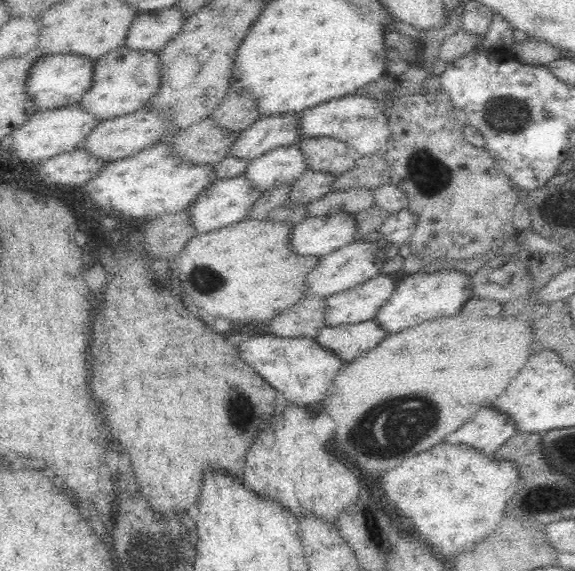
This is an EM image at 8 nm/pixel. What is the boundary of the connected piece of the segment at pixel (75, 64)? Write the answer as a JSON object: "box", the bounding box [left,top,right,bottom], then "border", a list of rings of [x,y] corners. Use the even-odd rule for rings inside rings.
{"box":[24,54,93,110],"border":[[[74,54],[43,55],[37,57],[29,68],[24,93],[31,99],[36,110],[55,110],[77,104],[91,86],[93,60]]]}

